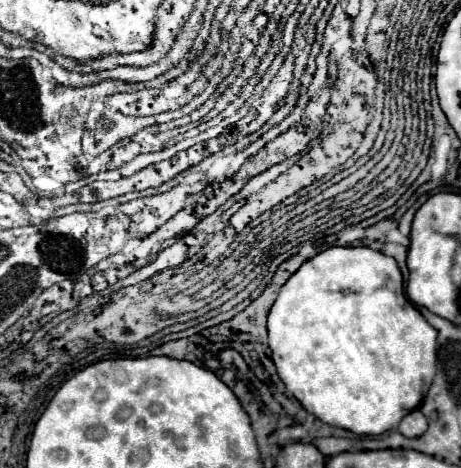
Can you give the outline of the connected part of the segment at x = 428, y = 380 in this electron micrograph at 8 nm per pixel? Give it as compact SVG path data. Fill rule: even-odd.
M329 247L327 251L315 255L313 259L305 261L281 287L271 311L269 311L269 347L271 347L271 359L277 367L277 373L281 381L285 383L285 393L289 397L295 397L305 411L315 415L327 425L341 427L347 431L353 431L357 435L383 435L387 431L395 431L399 427L399 421L413 409L417 409L435 377L435 363L437 363L437 329L431 327L425 317L411 305L411 301L405 297L403 291L403 275L395 263L393 257L387 257L379 251L373 251L369 247Z

